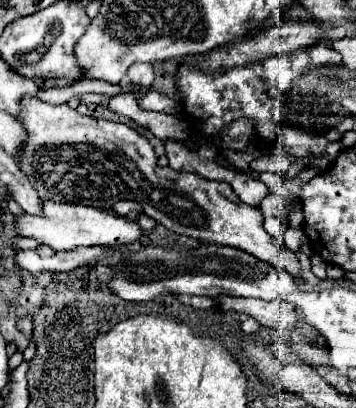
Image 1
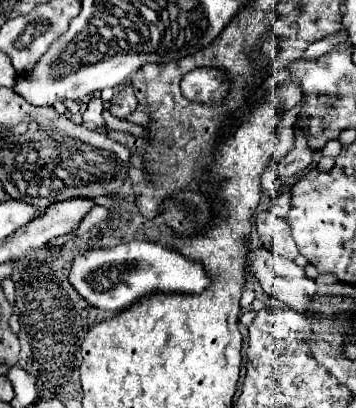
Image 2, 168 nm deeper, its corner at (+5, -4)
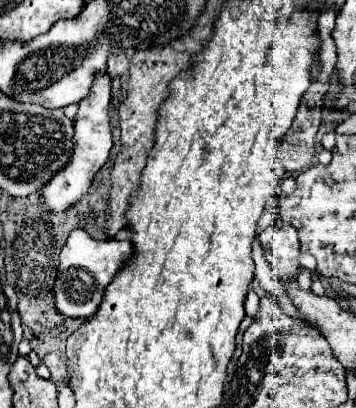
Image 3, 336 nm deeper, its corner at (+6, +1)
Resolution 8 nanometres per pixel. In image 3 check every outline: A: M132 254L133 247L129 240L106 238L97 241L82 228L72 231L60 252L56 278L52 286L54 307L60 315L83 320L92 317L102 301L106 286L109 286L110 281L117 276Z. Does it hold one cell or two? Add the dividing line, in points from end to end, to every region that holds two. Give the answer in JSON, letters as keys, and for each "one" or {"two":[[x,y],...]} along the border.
{"A":"one"}

